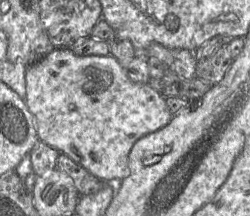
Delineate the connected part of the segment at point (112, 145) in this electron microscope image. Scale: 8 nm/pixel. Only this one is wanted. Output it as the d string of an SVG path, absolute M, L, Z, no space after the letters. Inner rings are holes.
M55 49L43 59L30 65L26 70L26 98L25 103L33 115L34 124L37 130L39 141L57 149L60 153L66 154L77 164L88 170L92 175L98 179L108 182L114 188L114 195L117 193L121 186L121 180L129 175L128 157L133 145L141 137L148 135L152 132L158 131L165 127L173 118L170 110L166 104L166 98L156 89L149 84L140 84L132 82L126 69L123 68L119 62L112 56L79 56L73 52L72 49Z

